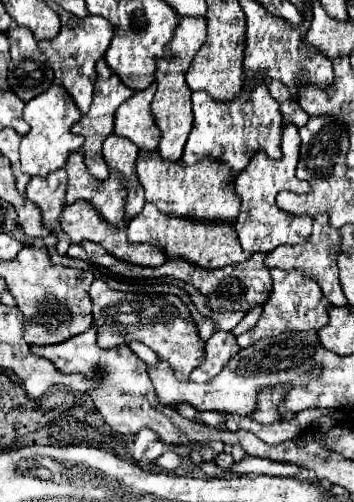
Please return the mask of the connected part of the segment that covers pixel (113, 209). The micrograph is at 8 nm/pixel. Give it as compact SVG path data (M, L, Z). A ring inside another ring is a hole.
M79 151L69 155L65 171L69 175L65 205L71 205L75 201L87 201L97 209L97 213L107 223L111 223L117 229L125 227L125 223L123 223L125 189L121 187L119 179L113 179L113 175L109 175L109 179L105 183L97 183L97 179L93 179L87 173L83 155Z

